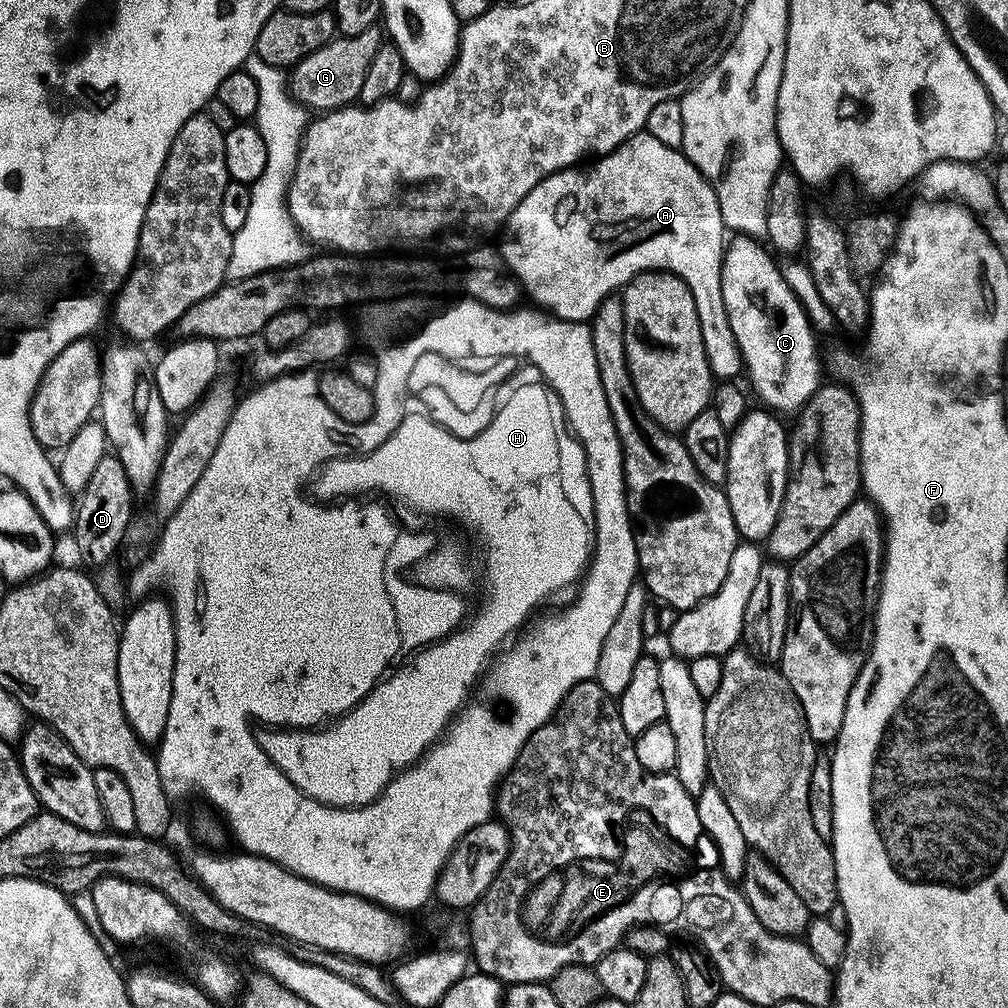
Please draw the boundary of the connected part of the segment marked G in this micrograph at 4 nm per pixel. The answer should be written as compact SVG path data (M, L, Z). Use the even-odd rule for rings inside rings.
M373 26L362 30L362 34L337 35L329 44L306 54L292 65L286 85L293 100L308 110L331 110L351 105L359 97L366 70L381 46L382 37L379 31L381 32L379 27Z

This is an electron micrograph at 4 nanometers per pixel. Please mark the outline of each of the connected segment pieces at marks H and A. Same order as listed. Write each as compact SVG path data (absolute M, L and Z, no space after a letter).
M528 382L522 386L522 390L514 390L514 398L508 401L507 408L500 413L500 419L492 427L469 440L432 427L425 418L406 414L393 427L390 438L386 438L386 442L379 444L374 451L330 460L313 475L310 492L318 500L334 501L339 496L350 498L355 493L376 490L391 494L398 504L418 510L426 528L436 525L432 516L456 516L456 520L468 520L468 524L472 524L472 528L484 536L488 568L484 568L480 576L484 576L488 600L484 600L476 612L468 612L468 608L463 608L461 615L466 623L450 635L422 642L405 668L398 669L396 673L393 671L380 683L369 687L366 698L328 726L333 728L256 732L256 741L261 750L302 794L317 800L319 804L327 804L329 808L360 808L363 804L377 800L384 792L384 787L399 772L417 763L448 731L448 725L469 703L468 695L472 687L481 683L486 669L493 663L501 647L499 644L511 632L519 633L525 627L524 619L543 600L550 599L559 588L572 583L575 585L581 579L582 570L587 569L590 563L590 524L586 516L584 521L583 514L572 505L560 481L560 440L556 437L552 404L554 408L553 397L543 383Z
M637 134L619 144L615 152L584 167L566 168L538 182L538 186L518 202L503 233L504 261L519 280L521 289L527 295L529 292L541 304L537 304L541 309L559 320L591 321L607 296L646 271L671 272L686 282L690 294L694 294L696 308L722 304L726 218L711 184L680 148L662 146L658 138Z

